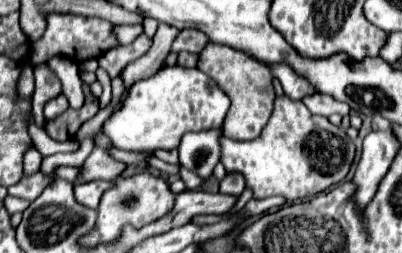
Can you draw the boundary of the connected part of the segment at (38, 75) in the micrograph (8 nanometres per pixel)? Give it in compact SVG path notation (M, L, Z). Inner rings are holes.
M46 63L34 66L35 90L32 96L32 114L36 124L43 128L45 117L44 105L62 93L59 79L49 69Z

